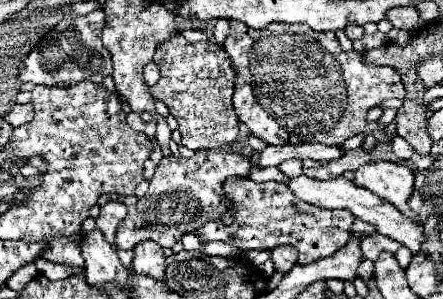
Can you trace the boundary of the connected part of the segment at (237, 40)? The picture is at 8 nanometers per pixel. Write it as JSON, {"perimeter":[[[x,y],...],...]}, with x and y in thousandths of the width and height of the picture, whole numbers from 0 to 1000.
{"perimeter":[[[519,70],[519,110],[503,144],[524,217],[533,224],[528,371],[537,398],[600,485],[646,478],[731,478],[767,485],[772,472],[822,445],[826,378],[871,331],[912,331],[916,304],[894,231],[871,217],[817,211],[817,177],[777,177],[749,104],[718,110],[695,84],[609,77],[591,104],[573,104],[542,70]]]}

